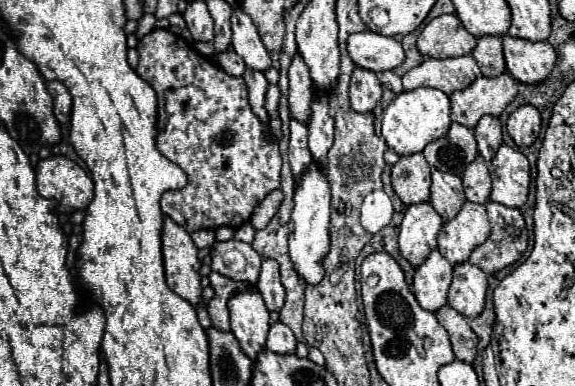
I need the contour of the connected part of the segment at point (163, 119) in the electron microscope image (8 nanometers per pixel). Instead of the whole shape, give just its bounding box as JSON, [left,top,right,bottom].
[136,29,282,233]

